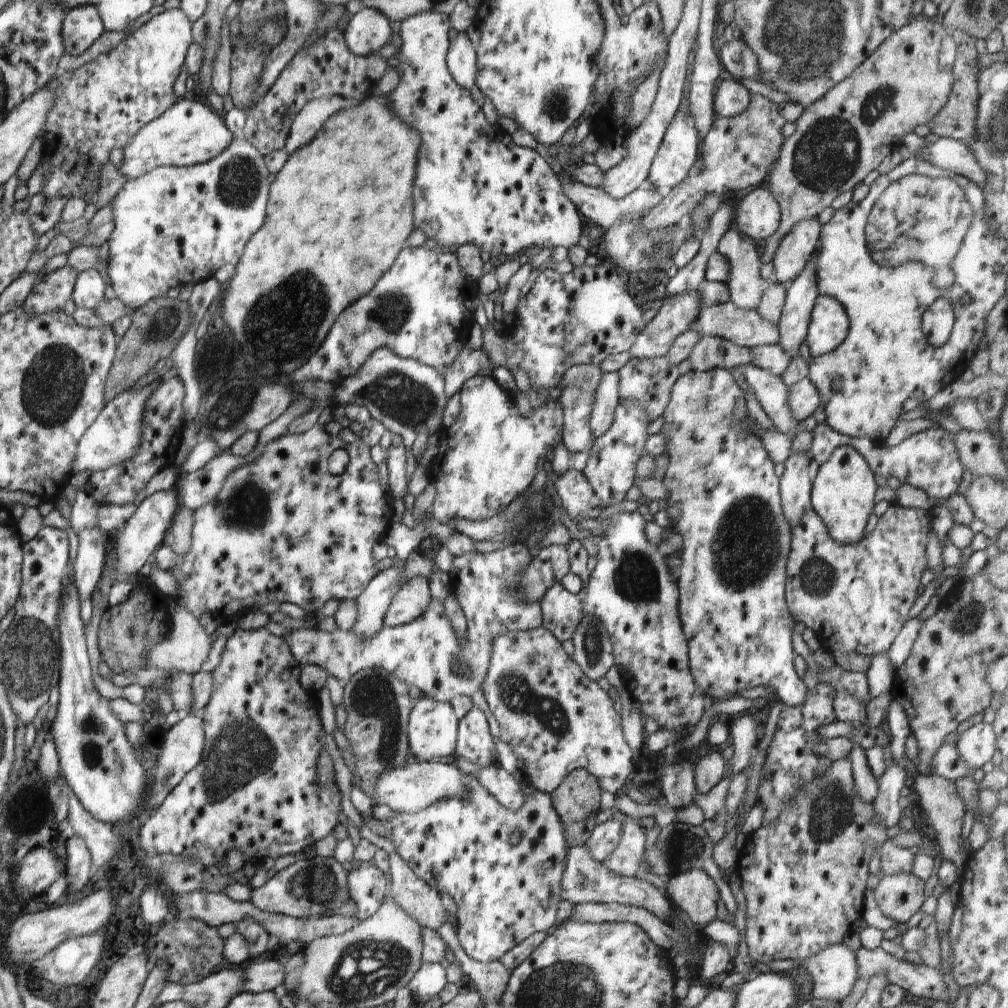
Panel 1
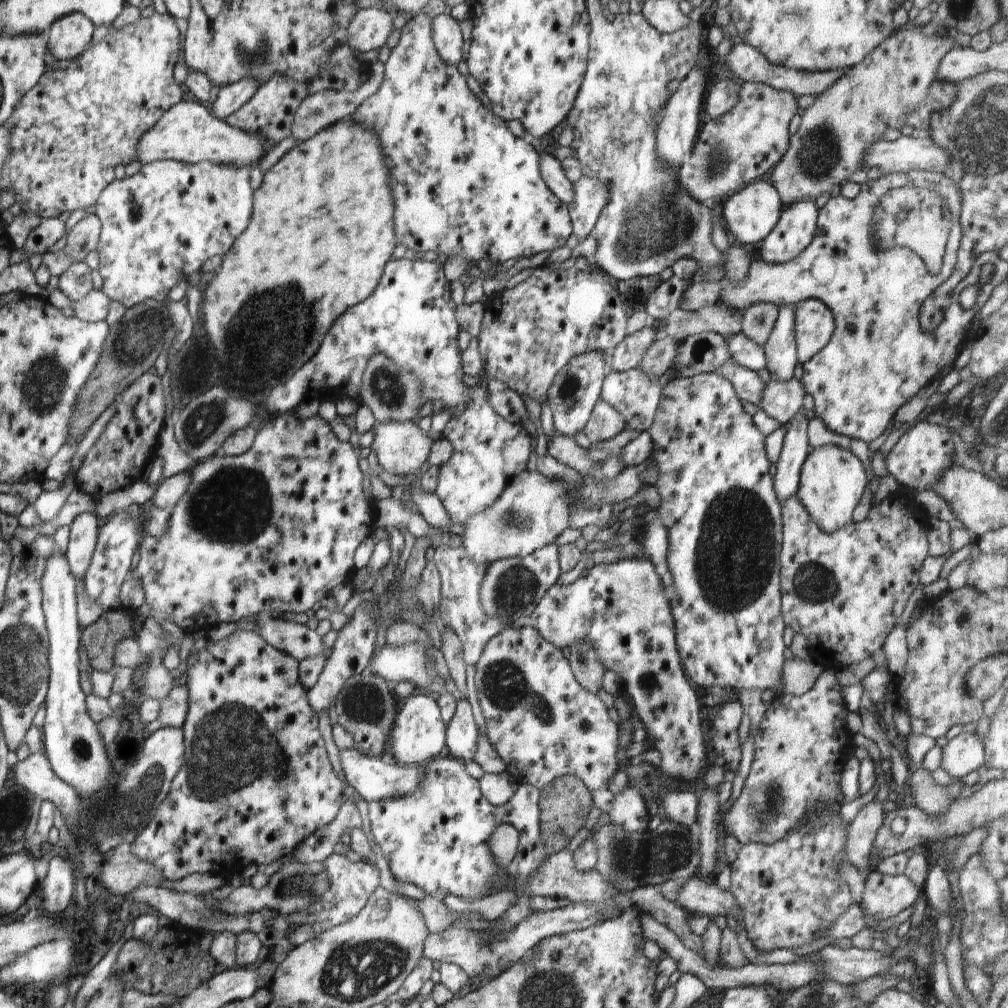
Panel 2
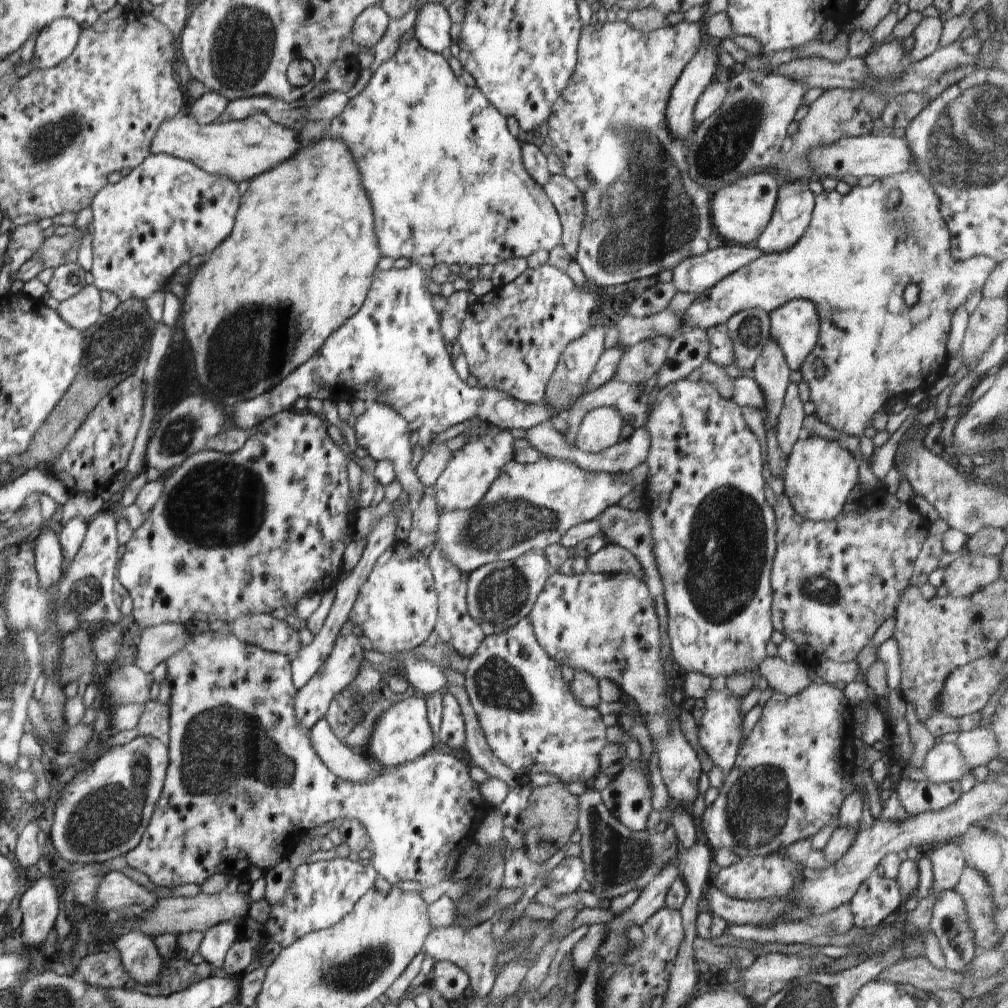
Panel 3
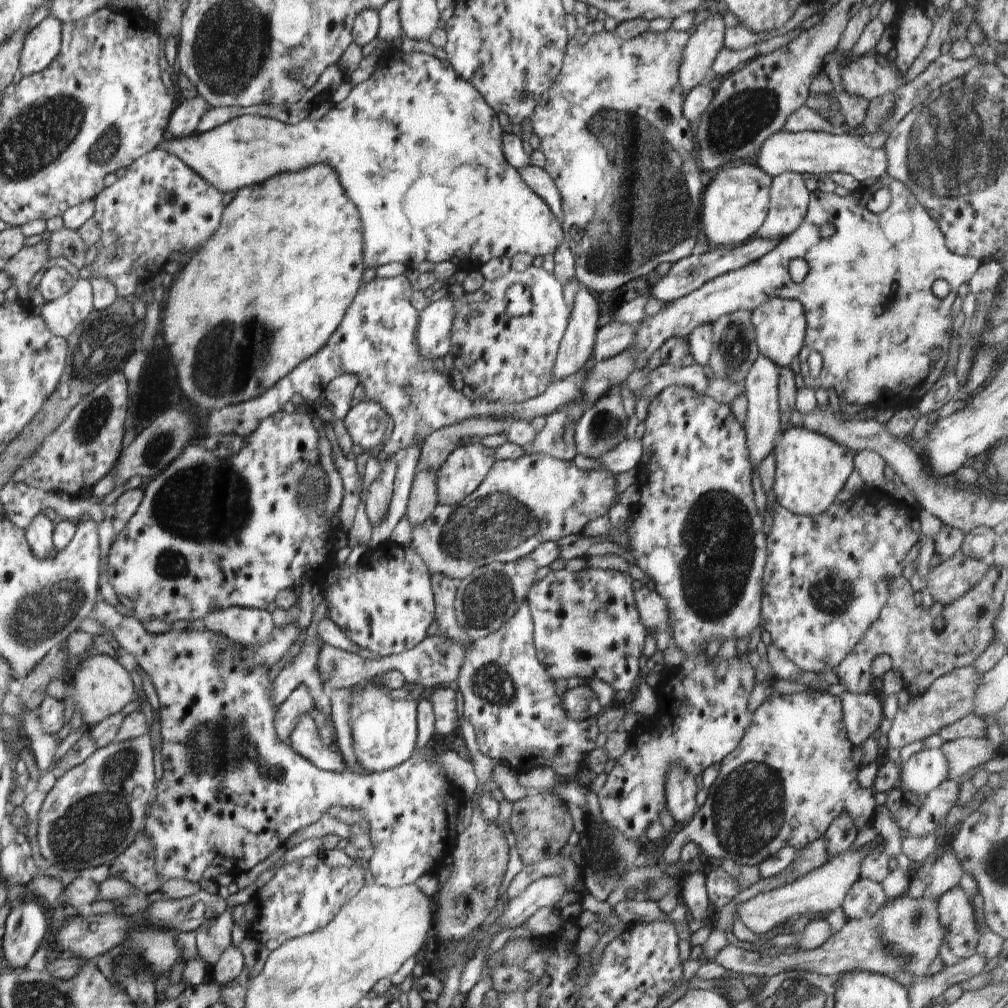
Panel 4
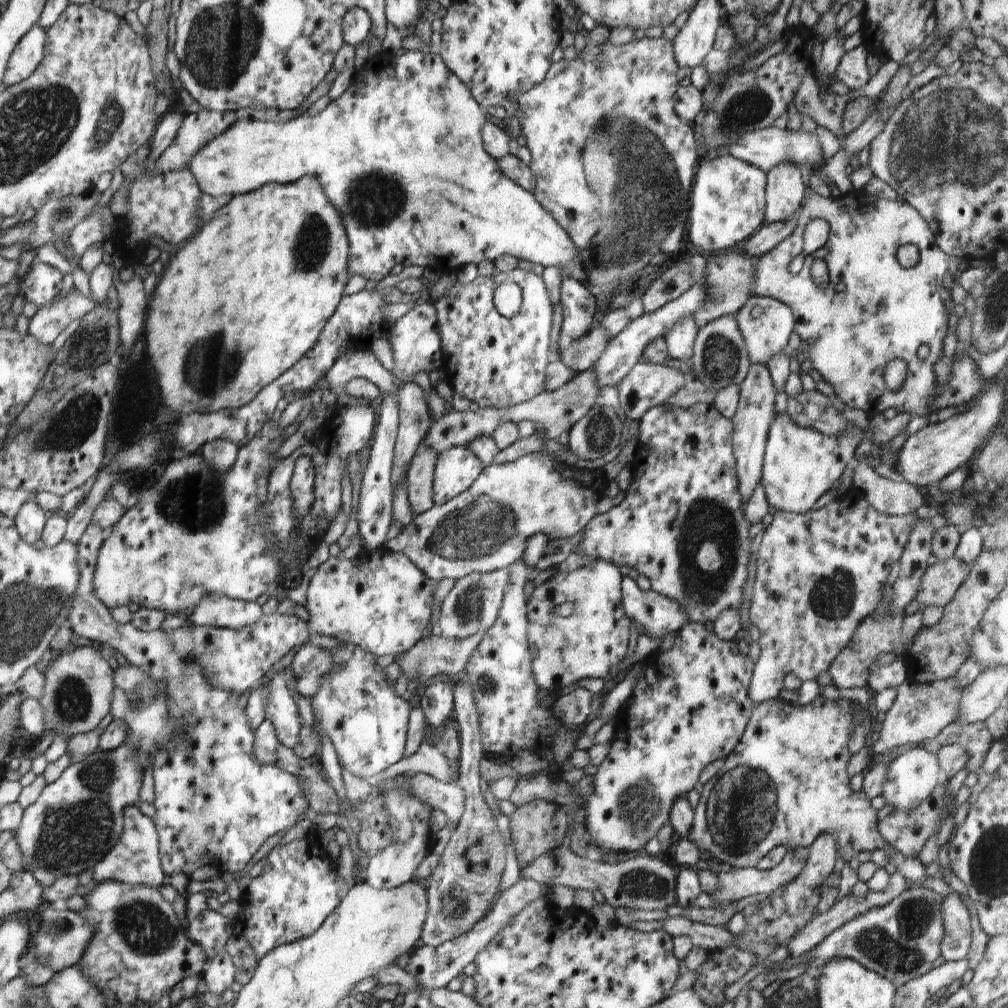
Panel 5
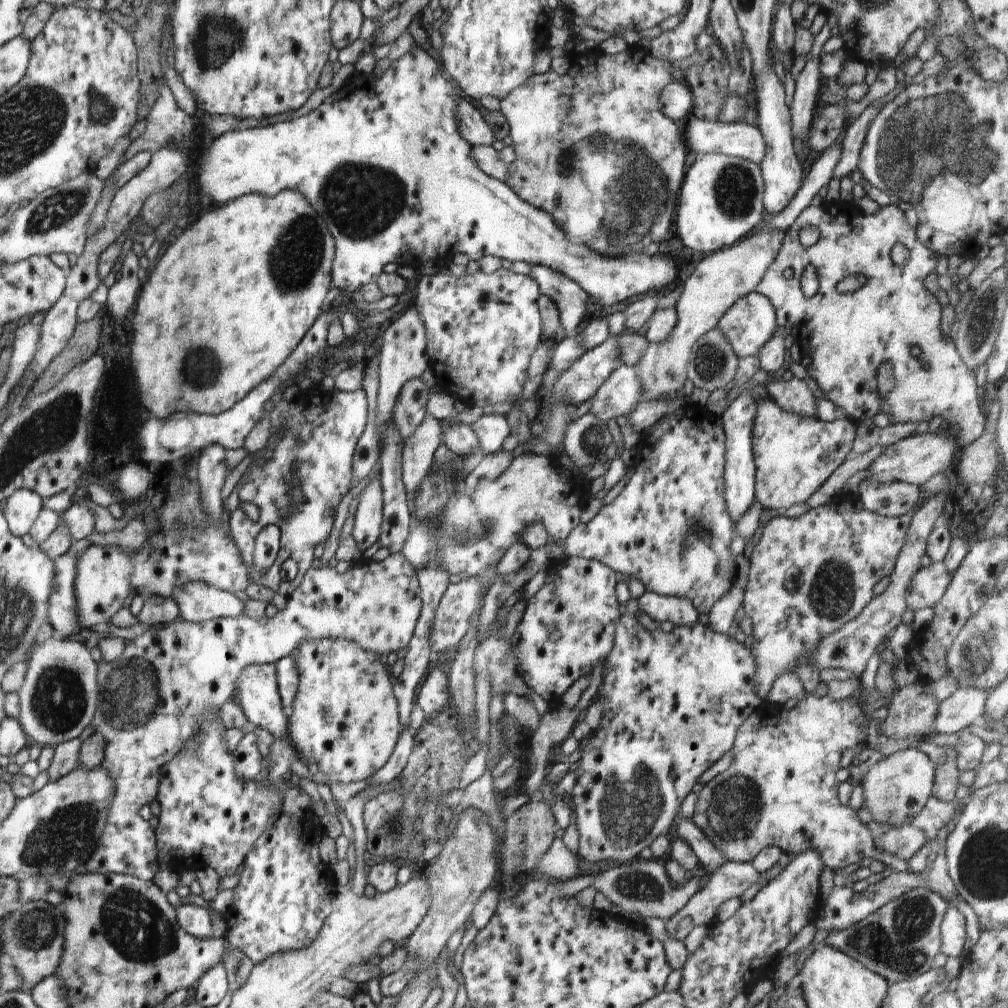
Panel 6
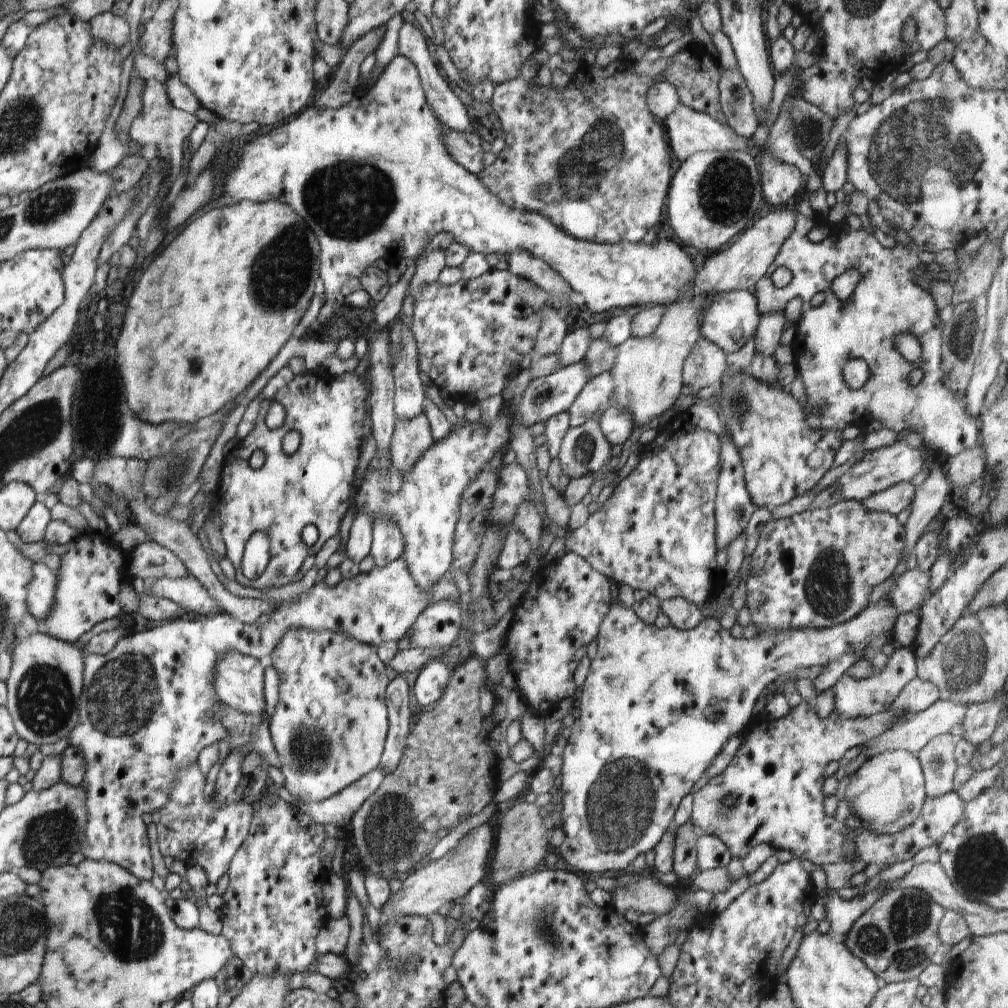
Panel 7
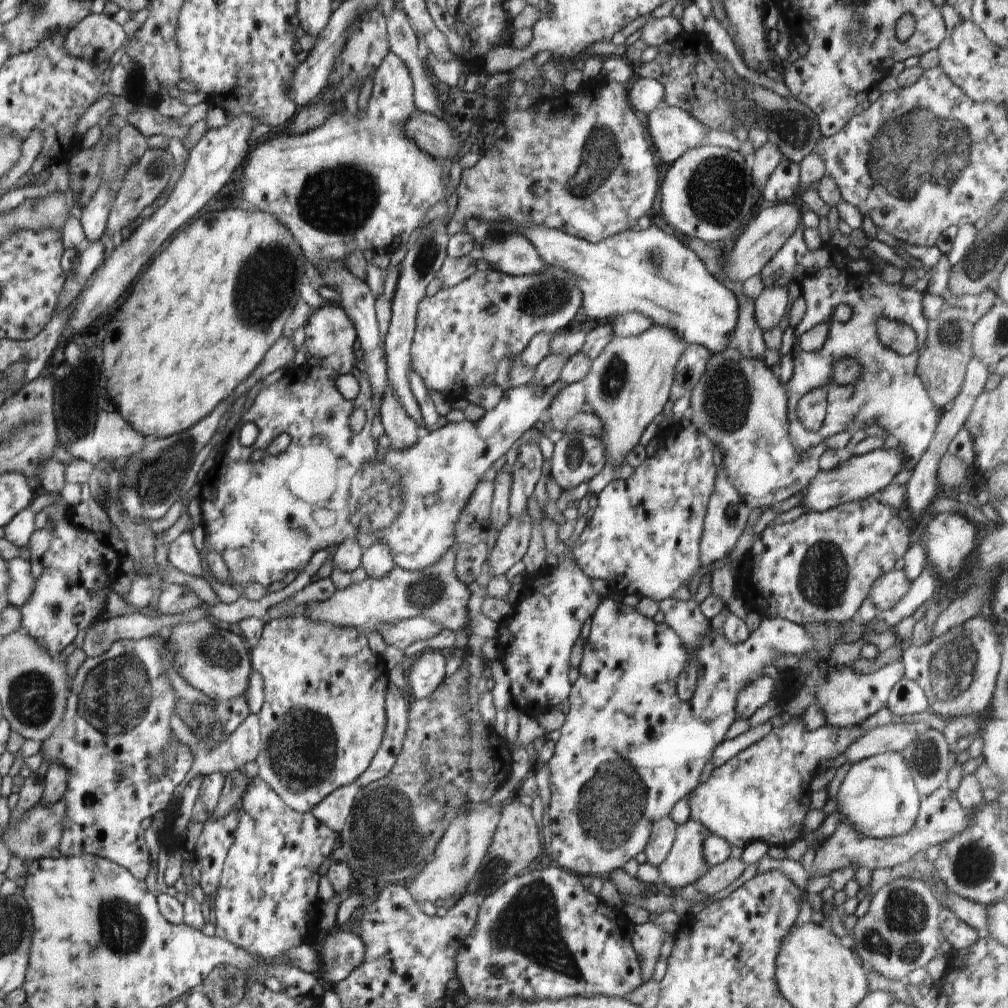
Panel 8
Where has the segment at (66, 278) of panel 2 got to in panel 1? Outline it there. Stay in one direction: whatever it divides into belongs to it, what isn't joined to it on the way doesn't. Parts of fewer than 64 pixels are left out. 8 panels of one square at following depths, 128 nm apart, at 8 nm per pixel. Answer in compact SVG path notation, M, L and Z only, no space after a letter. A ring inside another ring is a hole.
M88 269L76 275L75 283L71 292L71 298L76 307L84 307L90 310L96 308L104 296L104 286L106 280L96 269Z

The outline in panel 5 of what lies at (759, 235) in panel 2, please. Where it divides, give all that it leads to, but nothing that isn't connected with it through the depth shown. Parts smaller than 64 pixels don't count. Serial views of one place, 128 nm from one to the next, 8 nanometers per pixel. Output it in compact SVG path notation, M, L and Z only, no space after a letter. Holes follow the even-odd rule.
M722 152L708 157L698 167L691 189L688 240L708 256L718 250L733 250L738 242L751 238L765 221L766 173Z

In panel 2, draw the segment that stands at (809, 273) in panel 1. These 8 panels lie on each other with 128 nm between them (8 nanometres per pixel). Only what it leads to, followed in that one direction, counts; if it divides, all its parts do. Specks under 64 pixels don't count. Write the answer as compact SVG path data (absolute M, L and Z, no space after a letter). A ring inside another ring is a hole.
M789 301L779 308L772 332L763 346L765 368L774 381L789 381L798 364L795 345L795 316Z

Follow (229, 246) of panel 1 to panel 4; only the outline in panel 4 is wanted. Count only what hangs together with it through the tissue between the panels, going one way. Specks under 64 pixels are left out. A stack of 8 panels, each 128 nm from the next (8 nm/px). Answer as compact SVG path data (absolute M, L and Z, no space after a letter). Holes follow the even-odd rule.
M157 148L148 152L148 155L142 156L135 163L131 165L126 170L126 174L122 178L117 178L117 182L114 182L112 186L108 186L108 188L104 188L100 193L98 198L94 199L95 212L94 212L94 220L100 226L100 239L96 242L98 247L98 254L96 256L96 260L90 264L90 270L92 270L92 279L94 278L106 278L106 280L110 280L112 284L114 284L114 288L116 288L117 297L128 297L134 296L137 286L144 285L151 279L154 279L156 274L159 274L166 266L168 260L170 260L171 252L178 251L183 254L187 254L188 256L193 253L198 252L214 234L216 234L216 230L218 230L218 226L220 226L220 220L222 220L222 216L224 214L224 208L226 206L223 204L223 196L224 192L220 192L218 188L214 188L212 184L208 184L208 182L204 181L204 178L198 174L198 172L194 172L192 168L189 168L179 160L176 156L170 154L168 151Z

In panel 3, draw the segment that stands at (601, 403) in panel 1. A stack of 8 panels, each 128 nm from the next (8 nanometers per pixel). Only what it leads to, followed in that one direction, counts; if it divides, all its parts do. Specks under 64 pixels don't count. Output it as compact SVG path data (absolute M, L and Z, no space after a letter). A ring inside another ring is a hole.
M604 405L584 416L575 438L575 446L585 453L599 453L618 441L624 426L623 418L615 406Z

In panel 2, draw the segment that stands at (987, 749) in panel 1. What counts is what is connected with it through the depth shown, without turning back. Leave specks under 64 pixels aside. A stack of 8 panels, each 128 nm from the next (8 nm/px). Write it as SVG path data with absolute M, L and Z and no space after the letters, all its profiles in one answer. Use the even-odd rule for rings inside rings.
M972 730L957 734L942 748L940 766L957 779L977 771L985 764L985 745Z

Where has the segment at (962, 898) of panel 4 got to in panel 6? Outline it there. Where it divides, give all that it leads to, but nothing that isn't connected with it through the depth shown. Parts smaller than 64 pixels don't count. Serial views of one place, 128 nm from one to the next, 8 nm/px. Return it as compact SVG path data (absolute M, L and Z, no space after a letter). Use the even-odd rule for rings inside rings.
M950 905L941 923L941 952L947 957L962 958L966 937L966 920L960 911Z

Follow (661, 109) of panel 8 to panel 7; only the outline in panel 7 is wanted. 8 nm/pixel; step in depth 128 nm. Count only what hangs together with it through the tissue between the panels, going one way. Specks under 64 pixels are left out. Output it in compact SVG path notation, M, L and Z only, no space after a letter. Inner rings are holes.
M684 102L676 106L676 110L672 114L668 114L668 118L663 120L666 126L666 135L668 144L672 148L673 158L685 161L693 154L698 152L712 152L727 150L744 150L744 152L753 152L751 149L751 142L748 139L738 136L730 126L720 124L706 113L696 112Z

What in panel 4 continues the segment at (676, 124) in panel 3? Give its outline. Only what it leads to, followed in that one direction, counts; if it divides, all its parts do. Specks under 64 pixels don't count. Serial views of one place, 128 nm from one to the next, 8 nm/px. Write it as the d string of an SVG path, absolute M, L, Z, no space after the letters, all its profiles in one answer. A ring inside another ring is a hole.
M723 11L710 14L695 28L684 48L679 69L679 84L683 96L701 85L704 76L712 68L718 52L723 48L725 31Z

